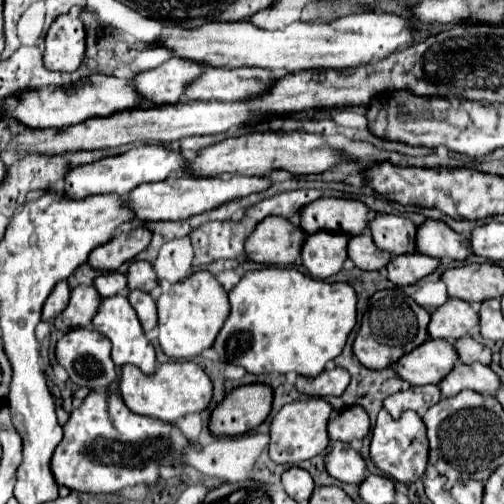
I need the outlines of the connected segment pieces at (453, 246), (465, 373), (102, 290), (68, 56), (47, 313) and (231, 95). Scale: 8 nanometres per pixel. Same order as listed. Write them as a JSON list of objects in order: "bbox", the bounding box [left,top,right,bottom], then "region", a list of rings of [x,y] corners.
[{"bbox":[416,219,472,259],"region":[[[426,219],[416,231],[416,251],[436,259],[466,259],[472,253],[468,237],[458,235],[436,219]]]},{"bbox":[438,363,500,397],"region":[[[456,363],[454,369],[438,383],[442,397],[452,397],[458,395],[464,389],[472,389],[480,395],[492,395],[500,387],[498,375],[480,363]]]},{"bbox":[94,271,126,297],"region":[[[118,271],[102,273],[94,279],[94,287],[102,297],[112,297],[112,295],[120,293],[122,289],[126,289],[126,275],[118,273]]]},{"bbox":[44,15,86,73],"region":[[[58,15],[46,33],[44,65],[50,71],[72,73],[84,59],[86,29],[80,17]]]},{"bbox":[42,281,70,321],"region":[[[60,281],[60,285],[56,285],[56,289],[52,289],[52,293],[48,295],[48,301],[44,303],[42,319],[52,321],[68,305],[68,299],[70,299],[70,287],[66,281]]]},{"bbox":[186,67,276,101],"region":[[[206,67],[204,73],[186,89],[186,95],[190,99],[200,101],[248,101],[248,97],[258,97],[260,93],[270,91],[272,83],[276,79],[272,77],[270,69],[258,69],[258,67],[240,67],[240,69],[216,69]]]}]

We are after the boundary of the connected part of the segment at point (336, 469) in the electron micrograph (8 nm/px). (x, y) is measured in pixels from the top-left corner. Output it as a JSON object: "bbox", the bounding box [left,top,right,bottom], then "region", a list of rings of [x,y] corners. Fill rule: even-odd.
{"bbox":[324,441,366,485],"region":[[[332,441],[330,451],[324,457],[324,467],[334,479],[354,485],[358,485],[366,473],[366,463],[360,453],[342,441]]]}

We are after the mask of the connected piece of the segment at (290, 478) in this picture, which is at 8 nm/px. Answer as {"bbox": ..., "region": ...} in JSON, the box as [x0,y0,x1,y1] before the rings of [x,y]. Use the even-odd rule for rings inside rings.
{"bbox":[282,467,314,503],"region":[[[292,467],[288,471],[282,473],[282,487],[284,491],[298,503],[306,503],[308,497],[312,495],[314,489],[314,481],[312,477],[300,469],[300,467]]]}

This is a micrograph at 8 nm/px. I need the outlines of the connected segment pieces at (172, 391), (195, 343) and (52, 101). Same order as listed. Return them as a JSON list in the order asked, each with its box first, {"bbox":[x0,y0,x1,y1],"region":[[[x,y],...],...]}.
[{"bbox":[118,361,212,421],"region":[[[194,361],[162,363],[152,375],[142,373],[134,365],[122,365],[118,387],[126,407],[130,407],[132,413],[154,417],[160,421],[176,421],[188,413],[198,413],[206,409],[212,399],[212,383],[204,369]]]},{"bbox":[158,271,230,359],"region":[[[196,271],[186,281],[168,283],[160,281],[162,295],[158,297],[158,341],[166,355],[174,359],[190,359],[194,355],[200,355],[204,349],[208,349],[218,329],[224,325],[230,313],[228,305],[228,293],[220,287],[216,277],[208,271]]]},{"bbox":[4,75,144,129],"region":[[[90,75],[82,77],[72,83],[70,91],[68,85],[64,87],[42,87],[36,91],[26,91],[18,97],[10,97],[4,105],[4,109],[14,115],[18,121],[22,121],[28,127],[44,129],[44,127],[68,127],[76,125],[80,121],[86,121],[90,117],[106,117],[116,111],[142,105],[144,97],[138,97],[132,79],[122,79],[116,75]]]}]

